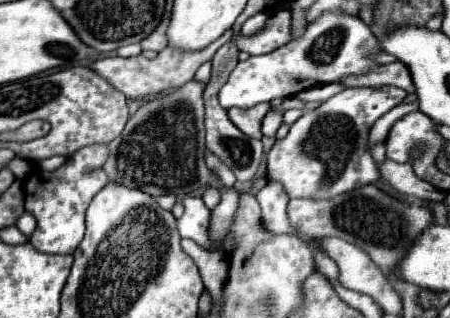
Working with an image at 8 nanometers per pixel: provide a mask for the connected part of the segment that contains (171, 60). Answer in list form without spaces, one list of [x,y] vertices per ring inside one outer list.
[[[228,30],[222,38],[218,38],[216,42],[212,42],[206,50],[200,50],[200,52],[180,52],[180,50],[174,50],[174,48],[166,48],[162,50],[154,60],[148,60],[148,58],[120,58],[120,56],[106,56],[106,58],[98,58],[96,62],[92,62],[92,70],[106,78],[118,92],[122,92],[128,100],[146,100],[146,98],[152,98],[152,96],[158,96],[162,92],[170,92],[170,90],[176,90],[178,86],[184,86],[186,82],[190,82],[194,78],[194,72],[204,64],[204,62],[210,62],[212,56],[216,54],[216,50],[226,44],[230,40],[230,34],[232,30]]]

